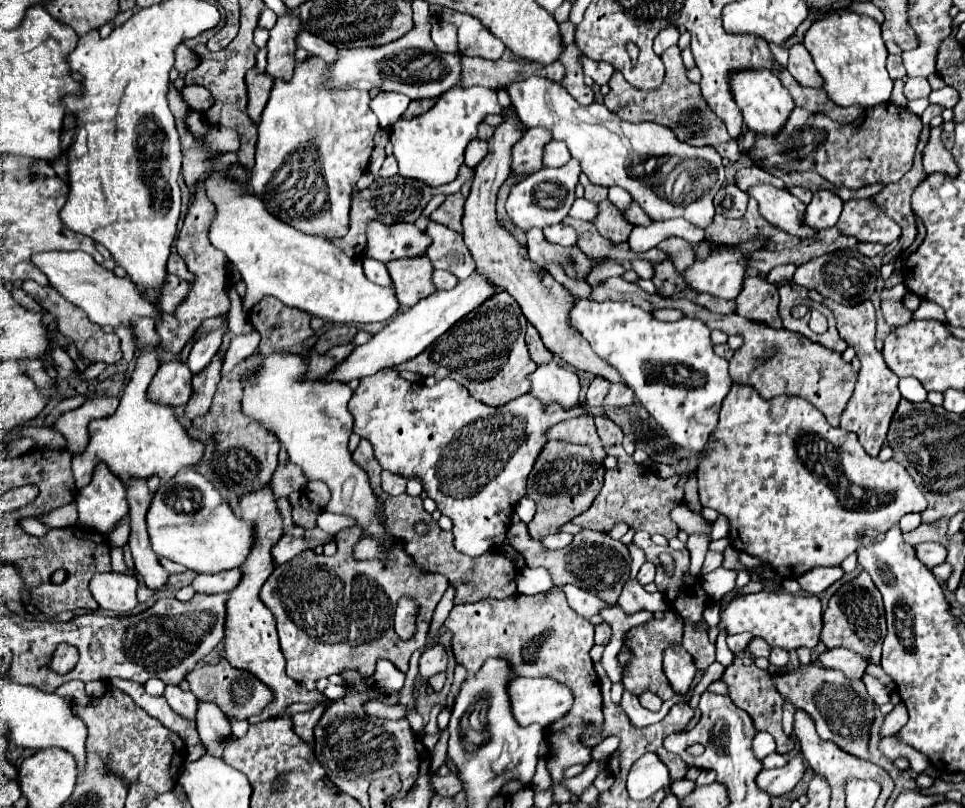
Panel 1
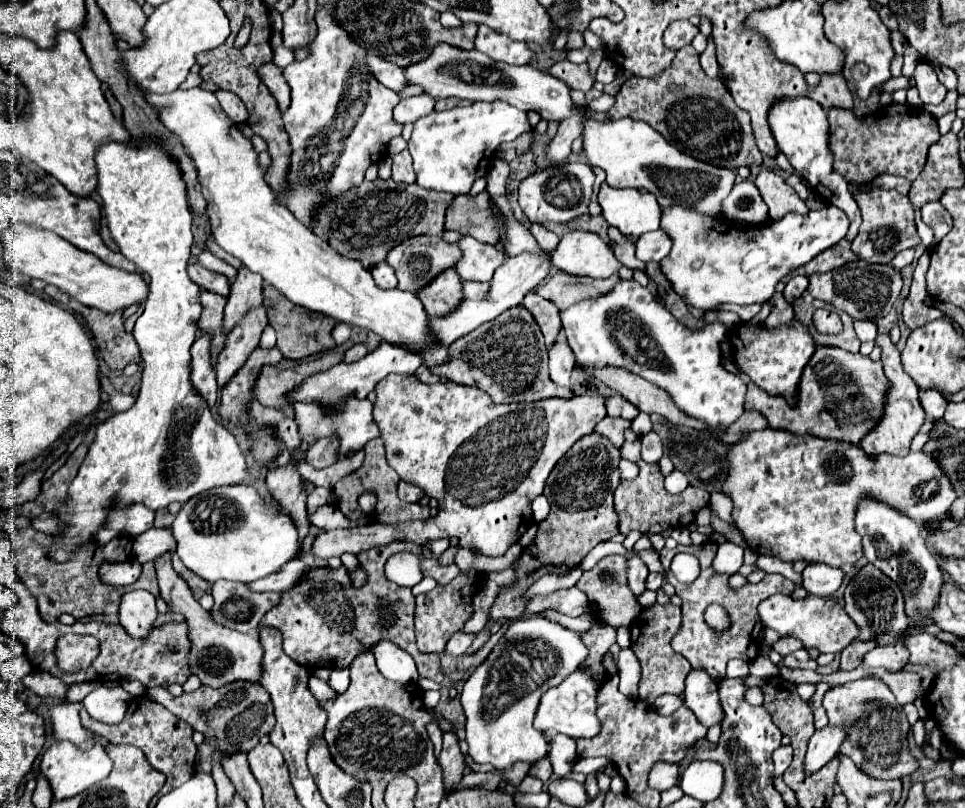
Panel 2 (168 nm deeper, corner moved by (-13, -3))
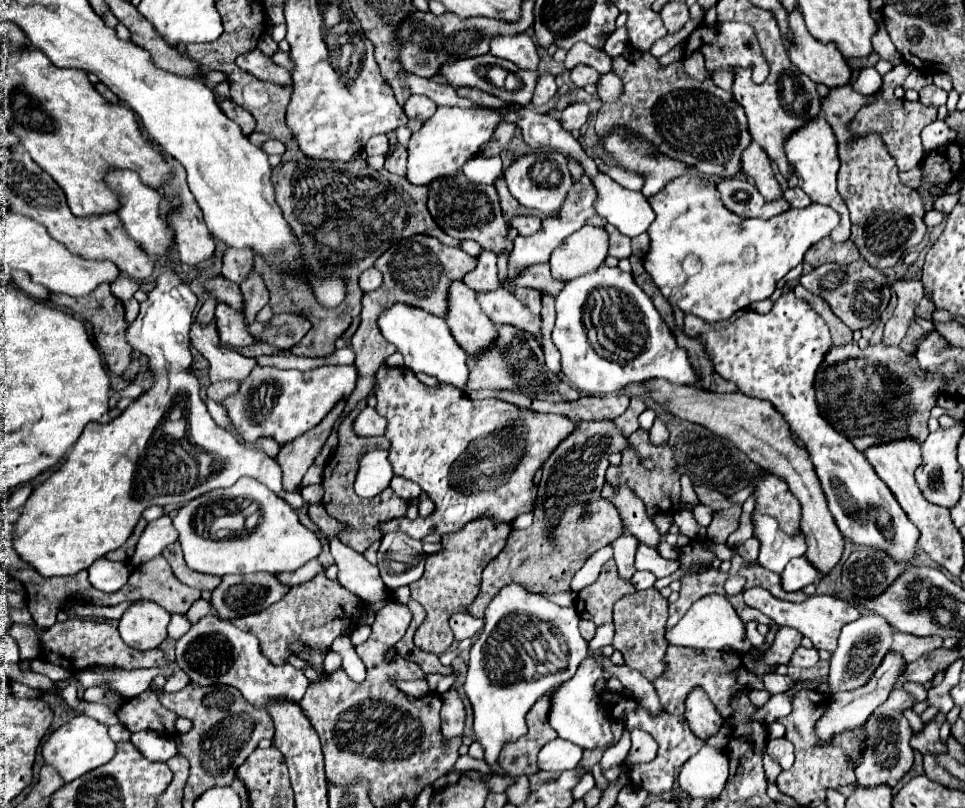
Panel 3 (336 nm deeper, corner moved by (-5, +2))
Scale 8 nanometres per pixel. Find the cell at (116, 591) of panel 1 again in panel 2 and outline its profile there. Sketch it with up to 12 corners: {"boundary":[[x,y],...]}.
{"boundary":[[148,591],[120,603],[120,625],[132,639],[148,639],[158,617]]}

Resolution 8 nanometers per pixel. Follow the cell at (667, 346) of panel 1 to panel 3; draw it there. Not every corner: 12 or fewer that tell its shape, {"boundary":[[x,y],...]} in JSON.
{"boundary":[[602,264],[556,298],[562,372],[590,394],[698,386],[632,274]]}

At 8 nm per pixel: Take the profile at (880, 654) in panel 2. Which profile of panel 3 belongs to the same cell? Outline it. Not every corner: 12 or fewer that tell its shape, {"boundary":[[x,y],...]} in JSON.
{"boundary":[[894,632],[890,652],[904,662],[940,648],[940,636]]}

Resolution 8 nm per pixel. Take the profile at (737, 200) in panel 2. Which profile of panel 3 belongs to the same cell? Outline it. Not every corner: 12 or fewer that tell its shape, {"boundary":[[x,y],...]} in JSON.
{"boundary":[[724,178],[722,204],[744,218],[770,218],[788,202],[766,202],[748,180]]}

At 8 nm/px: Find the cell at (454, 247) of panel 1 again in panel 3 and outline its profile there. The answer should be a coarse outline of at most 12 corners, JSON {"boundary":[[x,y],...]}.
{"boundary":[[482,250],[464,284],[476,292],[498,288],[496,254]]}

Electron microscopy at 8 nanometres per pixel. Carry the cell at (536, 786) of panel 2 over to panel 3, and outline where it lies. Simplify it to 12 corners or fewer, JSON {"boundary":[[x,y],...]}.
{"boundary":[[566,740],[548,742],[538,754],[542,772],[574,768],[582,748]]}

